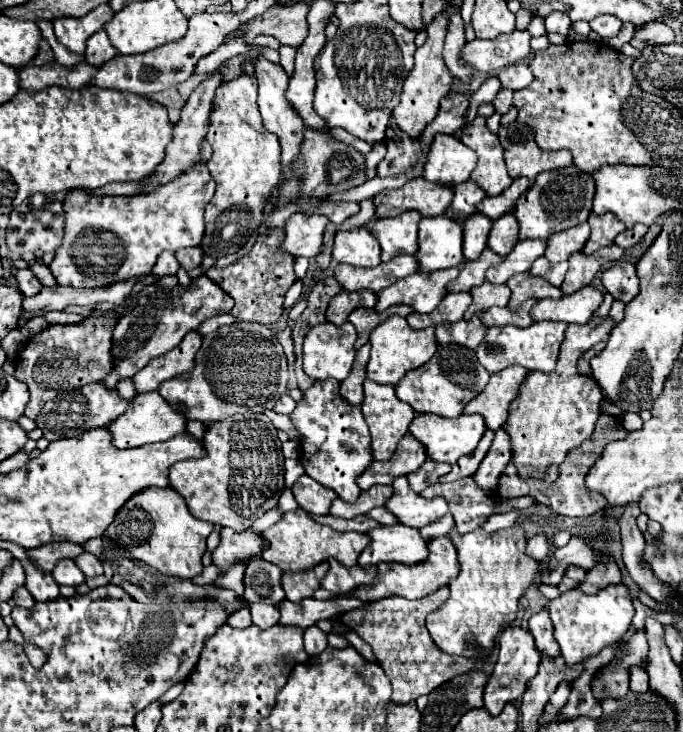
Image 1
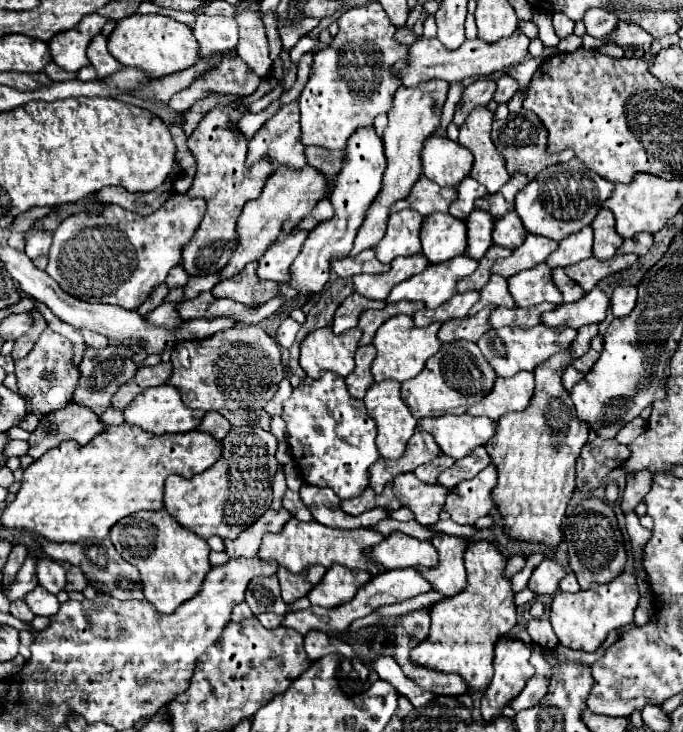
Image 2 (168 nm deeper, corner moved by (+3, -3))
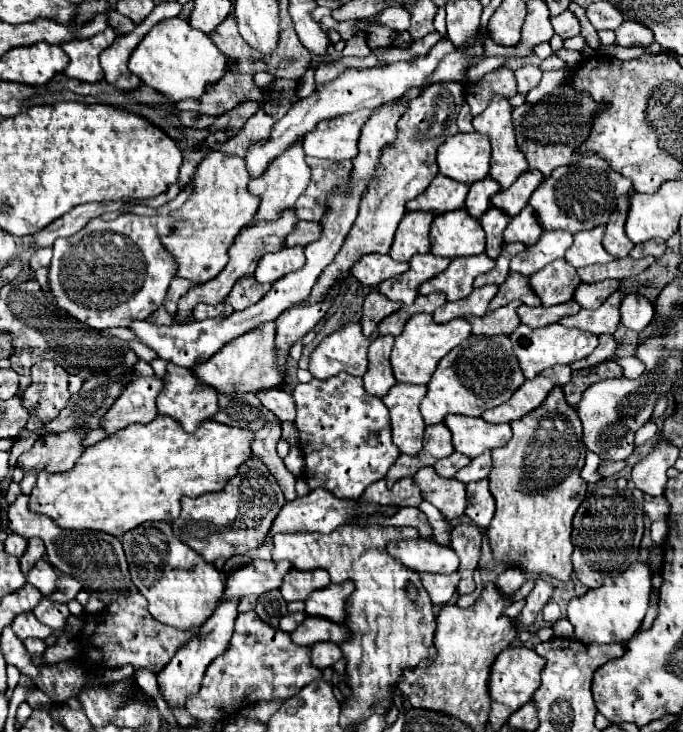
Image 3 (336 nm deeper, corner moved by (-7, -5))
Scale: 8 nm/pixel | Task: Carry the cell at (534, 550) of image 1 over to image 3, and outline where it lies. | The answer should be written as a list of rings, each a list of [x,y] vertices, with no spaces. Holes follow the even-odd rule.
[[[507,568],[505,572],[501,572],[501,574],[497,576],[495,586],[499,586],[499,590],[503,590],[503,594],[513,596],[513,594],[521,588],[523,582],[525,582],[525,576],[523,576],[521,570],[517,570],[517,568]]]

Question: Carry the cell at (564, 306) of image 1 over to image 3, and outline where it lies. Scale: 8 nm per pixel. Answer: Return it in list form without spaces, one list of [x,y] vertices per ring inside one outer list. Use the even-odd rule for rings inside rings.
[[[613,292],[597,310],[581,310],[579,314],[561,318],[559,322],[567,328],[587,330],[597,336],[615,334],[615,330],[619,326],[619,302],[621,300],[623,300],[623,294]]]

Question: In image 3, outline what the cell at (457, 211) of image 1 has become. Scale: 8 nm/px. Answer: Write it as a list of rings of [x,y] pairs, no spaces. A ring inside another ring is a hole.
[[[485,178],[483,182],[475,182],[475,186],[469,188],[469,194],[465,200],[465,210],[473,218],[481,218],[485,214],[485,210],[489,208],[491,196],[497,194],[499,190],[501,190],[501,186],[491,178]]]

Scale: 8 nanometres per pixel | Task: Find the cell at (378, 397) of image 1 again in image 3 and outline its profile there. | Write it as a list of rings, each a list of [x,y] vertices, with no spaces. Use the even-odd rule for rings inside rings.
[[[395,384],[385,396],[383,402],[391,414],[393,444],[403,454],[417,454],[421,450],[425,422],[419,412],[419,402],[427,394],[427,386],[417,384]]]

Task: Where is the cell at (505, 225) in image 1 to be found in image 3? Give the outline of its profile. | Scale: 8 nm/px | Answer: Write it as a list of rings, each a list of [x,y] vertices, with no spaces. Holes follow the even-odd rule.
[[[525,206],[515,218],[509,220],[505,228],[505,242],[521,242],[525,246],[531,246],[539,240],[543,228],[539,226],[535,212],[531,206]]]

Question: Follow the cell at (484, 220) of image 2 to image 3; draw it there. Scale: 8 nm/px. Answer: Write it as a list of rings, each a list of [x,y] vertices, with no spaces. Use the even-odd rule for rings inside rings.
[[[491,206],[487,210],[487,214],[483,214],[483,218],[479,220],[485,234],[487,234],[487,248],[485,248],[485,254],[489,258],[499,258],[501,254],[501,246],[503,246],[503,230],[509,222],[509,216],[503,214],[503,210]]]

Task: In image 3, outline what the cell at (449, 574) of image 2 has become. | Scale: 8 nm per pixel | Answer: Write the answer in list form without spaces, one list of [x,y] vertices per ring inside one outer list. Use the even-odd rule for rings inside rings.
[[[459,524],[451,532],[451,548],[461,558],[461,566],[459,566],[461,582],[457,588],[459,594],[469,594],[475,590],[473,570],[479,564],[481,540],[483,540],[483,532],[475,524]]]

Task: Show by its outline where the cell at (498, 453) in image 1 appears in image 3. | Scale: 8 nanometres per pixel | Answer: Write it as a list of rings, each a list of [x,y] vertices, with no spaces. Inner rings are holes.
[[[479,480],[467,484],[467,502],[469,506],[465,510],[465,516],[469,516],[477,526],[487,528],[495,512],[495,502],[489,492],[489,482]]]

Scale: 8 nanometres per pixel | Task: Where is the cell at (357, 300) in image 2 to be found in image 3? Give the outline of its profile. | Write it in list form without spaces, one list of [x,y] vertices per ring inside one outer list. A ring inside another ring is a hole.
[[[371,290],[369,296],[365,298],[363,304],[363,318],[361,318],[361,326],[363,326],[363,334],[371,336],[371,332],[377,328],[377,324],[387,318],[389,314],[393,314],[395,310],[399,310],[403,304],[387,300],[379,290]]]

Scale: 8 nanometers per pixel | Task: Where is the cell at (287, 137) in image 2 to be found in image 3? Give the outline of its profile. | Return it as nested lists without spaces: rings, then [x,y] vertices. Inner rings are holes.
[[[295,144],[293,148],[289,148],[287,152],[283,152],[279,158],[275,158],[271,162],[271,166],[265,170],[263,178],[253,178],[249,180],[249,192],[253,196],[259,196],[261,198],[261,204],[259,204],[259,210],[253,218],[253,222],[257,220],[275,220],[279,218],[279,214],[287,208],[293,208],[295,200],[301,196],[301,192],[307,188],[309,184],[309,178],[311,178],[311,170],[309,166],[305,164],[305,154],[303,154],[303,148],[299,144]]]

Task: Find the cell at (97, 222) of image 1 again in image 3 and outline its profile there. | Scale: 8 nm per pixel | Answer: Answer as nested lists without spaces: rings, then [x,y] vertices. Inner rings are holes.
[[[121,214],[115,220],[91,220],[81,232],[69,238],[57,238],[53,246],[53,260],[49,264],[49,290],[59,308],[69,312],[73,318],[81,320],[83,324],[99,330],[107,328],[125,328],[127,322],[135,318],[147,318],[157,308],[163,306],[169,282],[175,276],[177,262],[167,254],[163,244],[159,242],[161,236],[171,232],[171,226],[177,220],[173,216],[137,216],[137,214]]]

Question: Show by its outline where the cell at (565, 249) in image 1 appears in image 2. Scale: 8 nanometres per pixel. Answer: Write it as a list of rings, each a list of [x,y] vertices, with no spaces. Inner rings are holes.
[[[585,226],[583,230],[561,240],[559,248],[547,258],[547,264],[551,268],[555,268],[555,266],[565,268],[569,264],[577,264],[591,256],[591,246],[593,246],[593,230],[591,230],[591,226]]]

